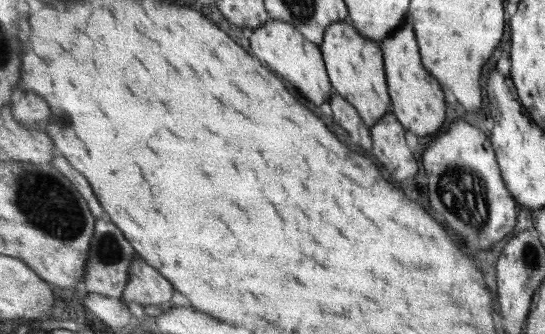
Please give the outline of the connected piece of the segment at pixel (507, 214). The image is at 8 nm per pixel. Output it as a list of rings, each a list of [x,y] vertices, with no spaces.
[[[459,119],[449,130],[427,143],[421,163],[429,171],[429,201],[433,211],[443,217],[449,229],[459,235],[471,249],[487,249],[513,231],[519,205],[511,197],[496,160],[491,140],[479,128]]]

